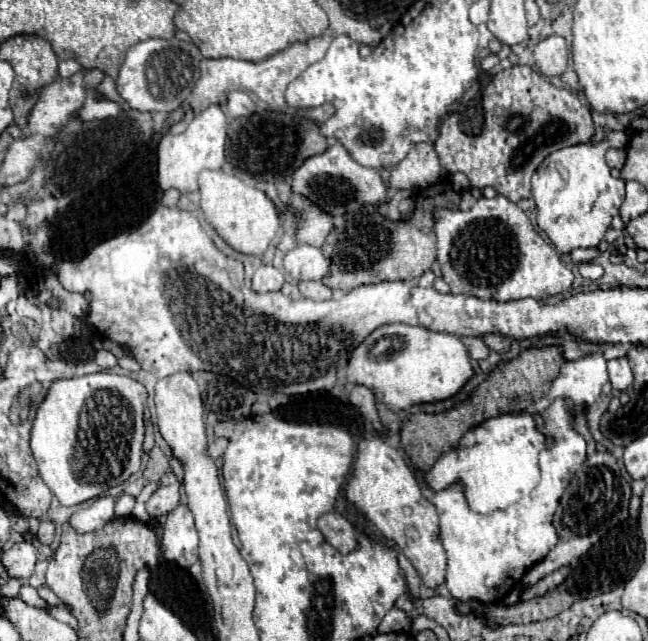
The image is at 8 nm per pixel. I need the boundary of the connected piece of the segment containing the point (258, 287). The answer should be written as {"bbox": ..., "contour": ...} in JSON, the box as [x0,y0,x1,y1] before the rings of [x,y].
{"bbox":[253,265,283,293],"contour":[[[263,265],[255,271],[253,275],[253,289],[257,293],[267,293],[267,291],[279,291],[283,287],[283,273],[273,267],[273,265]]]}

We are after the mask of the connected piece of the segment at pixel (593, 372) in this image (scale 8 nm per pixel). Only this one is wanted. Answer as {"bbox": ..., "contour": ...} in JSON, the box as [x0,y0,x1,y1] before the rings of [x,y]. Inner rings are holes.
{"bbox":[547,351,609,415],"contour":[[[595,351],[579,361],[563,363],[557,379],[551,383],[547,399],[549,401],[555,401],[559,397],[569,399],[573,403],[571,413],[577,415],[583,407],[595,403],[595,399],[601,393],[601,387],[607,381],[609,375],[607,375],[605,359],[601,351]]]}

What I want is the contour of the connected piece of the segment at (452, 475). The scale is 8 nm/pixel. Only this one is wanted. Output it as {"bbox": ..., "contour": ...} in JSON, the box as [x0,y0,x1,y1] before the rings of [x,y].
{"bbox":[425,413,551,513],"contour":[[[531,413],[521,415],[503,415],[477,425],[467,431],[459,441],[459,449],[443,453],[443,457],[433,465],[425,475],[425,481],[431,489],[443,491],[453,483],[465,487],[465,497],[469,509],[475,513],[491,513],[505,509],[531,493],[539,483],[539,451],[551,443],[551,437],[545,437],[539,431]]]}

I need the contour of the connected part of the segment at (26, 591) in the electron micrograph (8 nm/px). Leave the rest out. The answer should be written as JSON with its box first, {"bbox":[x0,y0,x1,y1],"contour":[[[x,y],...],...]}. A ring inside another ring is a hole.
{"bbox":[19,585,47,607],"contour":[[[23,585],[21,591],[19,591],[19,597],[21,597],[27,605],[33,605],[33,607],[45,607],[45,605],[47,605],[47,603],[37,595],[35,587],[31,587],[31,585]]]}

